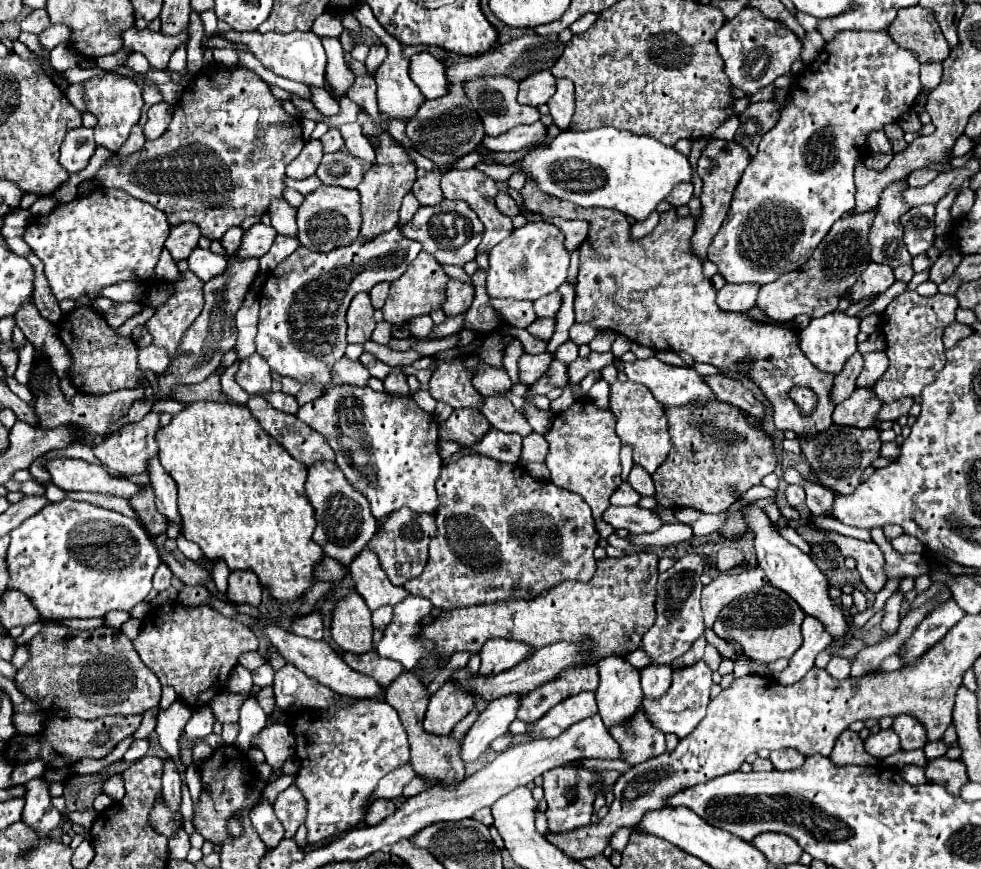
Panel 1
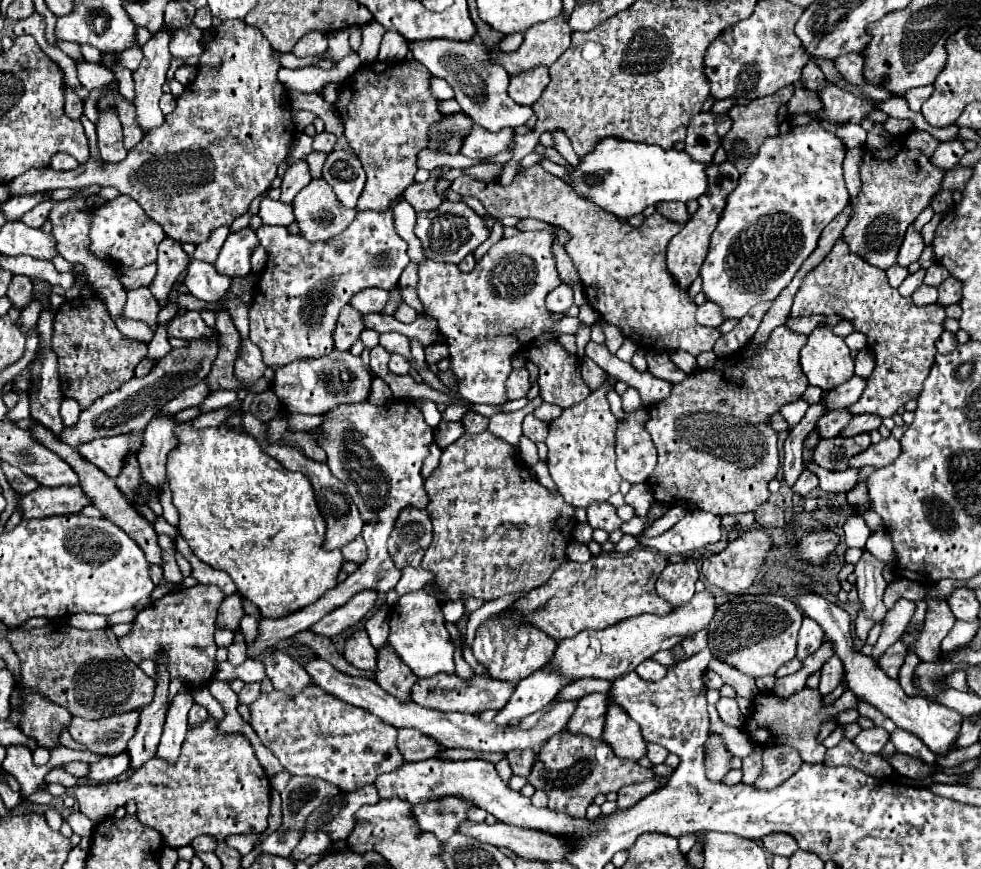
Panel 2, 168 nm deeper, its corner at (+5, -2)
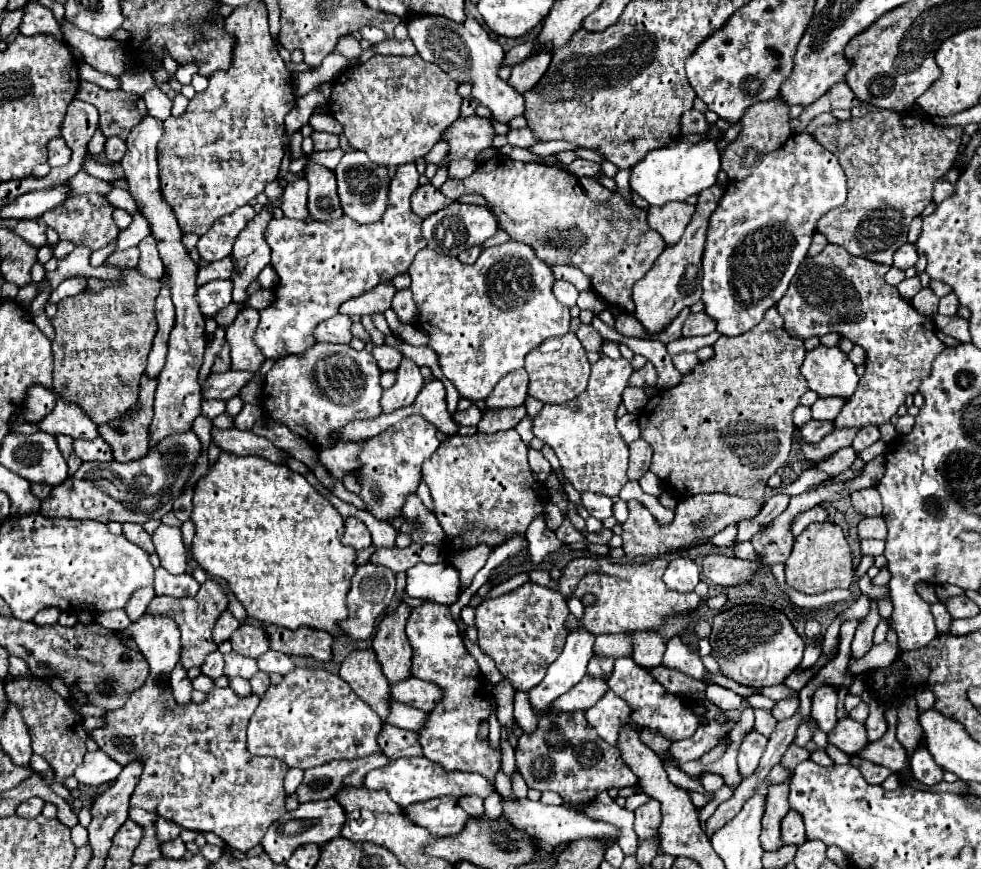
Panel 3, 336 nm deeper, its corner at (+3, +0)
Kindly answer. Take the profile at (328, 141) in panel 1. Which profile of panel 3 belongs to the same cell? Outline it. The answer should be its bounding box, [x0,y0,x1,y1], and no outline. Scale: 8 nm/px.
[313,133,339,151]

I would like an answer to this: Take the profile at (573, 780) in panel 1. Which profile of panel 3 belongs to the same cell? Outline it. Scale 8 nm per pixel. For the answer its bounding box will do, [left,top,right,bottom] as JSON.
[515,713,637,805]

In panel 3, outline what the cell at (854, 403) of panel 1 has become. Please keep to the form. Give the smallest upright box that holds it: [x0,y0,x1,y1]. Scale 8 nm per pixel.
[801,421,833,443]

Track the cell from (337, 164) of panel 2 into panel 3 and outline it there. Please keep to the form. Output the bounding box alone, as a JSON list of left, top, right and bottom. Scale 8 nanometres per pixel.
[335,151,389,223]

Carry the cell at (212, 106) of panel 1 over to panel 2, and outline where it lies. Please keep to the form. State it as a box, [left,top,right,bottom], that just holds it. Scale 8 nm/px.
[9,19,295,243]

